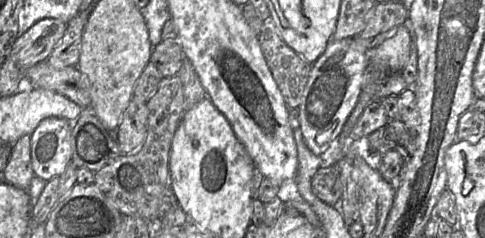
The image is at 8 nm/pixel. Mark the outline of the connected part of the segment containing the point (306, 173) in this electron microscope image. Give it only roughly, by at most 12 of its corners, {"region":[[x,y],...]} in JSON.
{"region":[[300,124],[293,131],[298,168],[293,183],[307,203],[318,200],[311,180],[323,161],[306,146]]}

